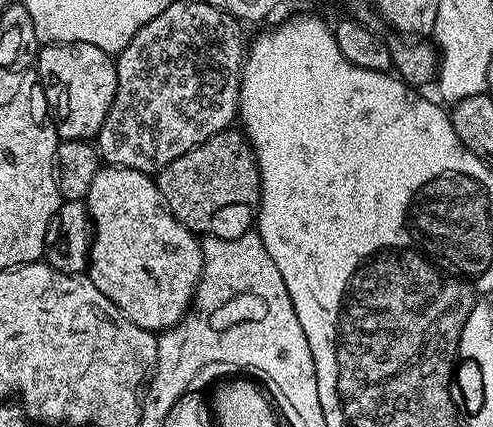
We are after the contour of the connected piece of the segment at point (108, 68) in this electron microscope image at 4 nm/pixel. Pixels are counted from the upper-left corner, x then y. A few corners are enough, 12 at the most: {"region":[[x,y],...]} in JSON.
{"region":[[48,43],[37,74],[60,140],[94,140],[115,59]]}

